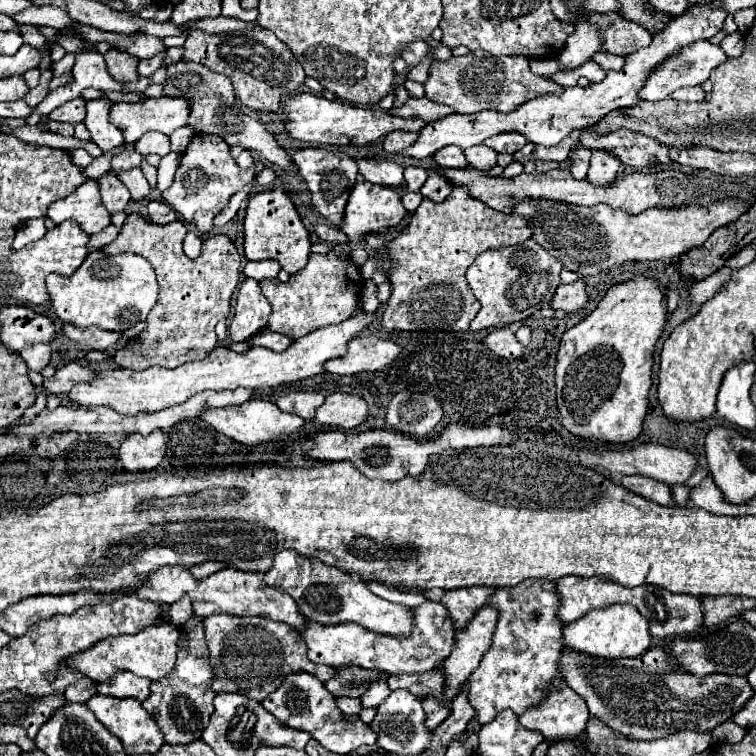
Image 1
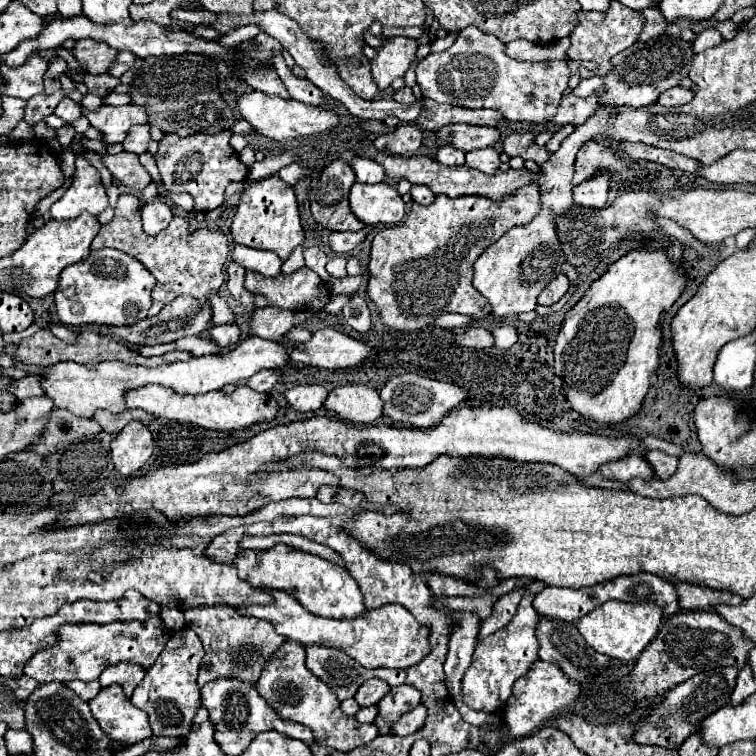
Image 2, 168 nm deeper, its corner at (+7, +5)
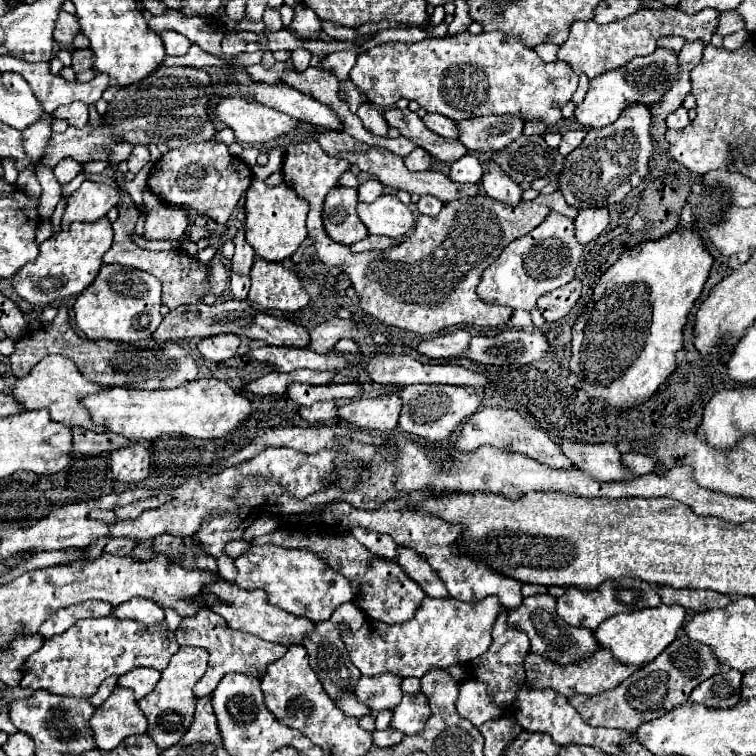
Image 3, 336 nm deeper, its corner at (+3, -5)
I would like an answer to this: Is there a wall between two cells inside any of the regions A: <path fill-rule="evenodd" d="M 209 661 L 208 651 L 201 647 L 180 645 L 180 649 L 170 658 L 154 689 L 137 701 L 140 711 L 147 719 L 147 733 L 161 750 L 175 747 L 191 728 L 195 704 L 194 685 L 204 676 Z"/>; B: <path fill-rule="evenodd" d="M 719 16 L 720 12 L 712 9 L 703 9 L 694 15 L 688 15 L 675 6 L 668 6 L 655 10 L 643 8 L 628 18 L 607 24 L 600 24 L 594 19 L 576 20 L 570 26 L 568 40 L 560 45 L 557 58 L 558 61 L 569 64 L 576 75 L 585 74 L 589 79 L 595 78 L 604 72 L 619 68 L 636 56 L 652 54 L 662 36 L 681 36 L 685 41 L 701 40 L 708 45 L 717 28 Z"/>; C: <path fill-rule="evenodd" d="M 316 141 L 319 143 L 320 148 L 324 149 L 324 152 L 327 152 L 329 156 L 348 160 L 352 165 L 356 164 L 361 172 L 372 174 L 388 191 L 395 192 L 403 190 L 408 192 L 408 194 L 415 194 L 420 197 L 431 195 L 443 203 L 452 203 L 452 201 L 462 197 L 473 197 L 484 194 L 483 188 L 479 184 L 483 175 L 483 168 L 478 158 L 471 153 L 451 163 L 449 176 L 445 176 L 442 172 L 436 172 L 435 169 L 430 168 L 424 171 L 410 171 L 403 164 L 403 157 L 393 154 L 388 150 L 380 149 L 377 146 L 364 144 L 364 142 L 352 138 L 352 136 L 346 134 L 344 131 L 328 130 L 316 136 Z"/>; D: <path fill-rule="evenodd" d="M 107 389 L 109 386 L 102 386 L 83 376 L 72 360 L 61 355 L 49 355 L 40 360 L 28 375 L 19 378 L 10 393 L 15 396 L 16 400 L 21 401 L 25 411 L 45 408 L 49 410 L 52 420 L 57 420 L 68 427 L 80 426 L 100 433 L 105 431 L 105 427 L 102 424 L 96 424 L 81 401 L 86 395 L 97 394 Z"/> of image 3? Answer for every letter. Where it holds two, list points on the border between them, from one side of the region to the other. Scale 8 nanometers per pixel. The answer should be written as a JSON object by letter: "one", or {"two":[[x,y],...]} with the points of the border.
{"A":"one","B":"one","C":{"two":[[449,176],[456,182],[469,181],[478,184]]},"D":"one"}

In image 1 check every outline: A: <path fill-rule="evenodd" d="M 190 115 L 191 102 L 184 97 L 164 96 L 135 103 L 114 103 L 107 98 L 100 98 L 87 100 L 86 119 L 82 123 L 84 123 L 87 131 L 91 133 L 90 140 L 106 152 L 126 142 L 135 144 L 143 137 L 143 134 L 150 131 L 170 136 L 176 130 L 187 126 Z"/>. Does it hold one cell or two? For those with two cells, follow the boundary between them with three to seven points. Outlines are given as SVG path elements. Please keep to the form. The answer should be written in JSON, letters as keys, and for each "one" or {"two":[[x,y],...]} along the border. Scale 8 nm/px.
{"A":{"two":[[114,103],[110,107],[108,118],[119,129],[126,141]]}}

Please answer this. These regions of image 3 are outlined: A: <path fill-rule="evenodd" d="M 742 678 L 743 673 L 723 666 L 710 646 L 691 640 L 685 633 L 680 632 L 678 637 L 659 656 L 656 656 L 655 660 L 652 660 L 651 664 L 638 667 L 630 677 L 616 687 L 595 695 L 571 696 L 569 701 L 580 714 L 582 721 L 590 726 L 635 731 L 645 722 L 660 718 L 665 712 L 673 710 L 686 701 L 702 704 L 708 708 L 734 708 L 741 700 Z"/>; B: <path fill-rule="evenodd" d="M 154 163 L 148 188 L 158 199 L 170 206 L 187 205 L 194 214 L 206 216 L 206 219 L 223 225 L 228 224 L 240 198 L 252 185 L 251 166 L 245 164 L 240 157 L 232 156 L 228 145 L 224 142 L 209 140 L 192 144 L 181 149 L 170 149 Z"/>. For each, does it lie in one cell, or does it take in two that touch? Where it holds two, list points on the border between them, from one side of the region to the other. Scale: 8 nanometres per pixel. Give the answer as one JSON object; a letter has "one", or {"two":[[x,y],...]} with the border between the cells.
{"A":{"two":[[724,666],[717,673],[704,679],[689,694],[689,700]]},"B":"one"}

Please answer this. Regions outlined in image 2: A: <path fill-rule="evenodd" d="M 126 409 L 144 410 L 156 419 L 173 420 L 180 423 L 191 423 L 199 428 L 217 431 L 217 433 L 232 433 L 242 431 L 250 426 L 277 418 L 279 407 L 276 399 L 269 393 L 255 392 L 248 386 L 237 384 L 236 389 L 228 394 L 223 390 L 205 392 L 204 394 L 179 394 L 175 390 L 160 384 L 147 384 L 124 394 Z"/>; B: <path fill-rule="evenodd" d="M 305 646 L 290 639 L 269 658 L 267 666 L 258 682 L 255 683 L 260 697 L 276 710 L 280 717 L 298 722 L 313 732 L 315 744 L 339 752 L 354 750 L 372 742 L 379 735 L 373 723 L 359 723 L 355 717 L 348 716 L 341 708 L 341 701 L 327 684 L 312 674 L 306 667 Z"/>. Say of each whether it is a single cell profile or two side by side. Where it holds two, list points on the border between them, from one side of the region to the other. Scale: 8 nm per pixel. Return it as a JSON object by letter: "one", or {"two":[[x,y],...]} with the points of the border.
{"A":"one","B":"one"}

